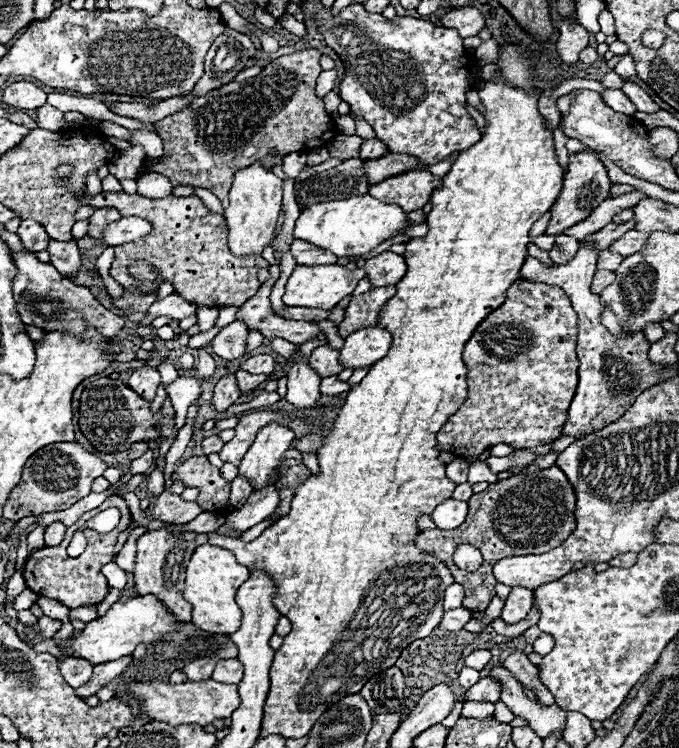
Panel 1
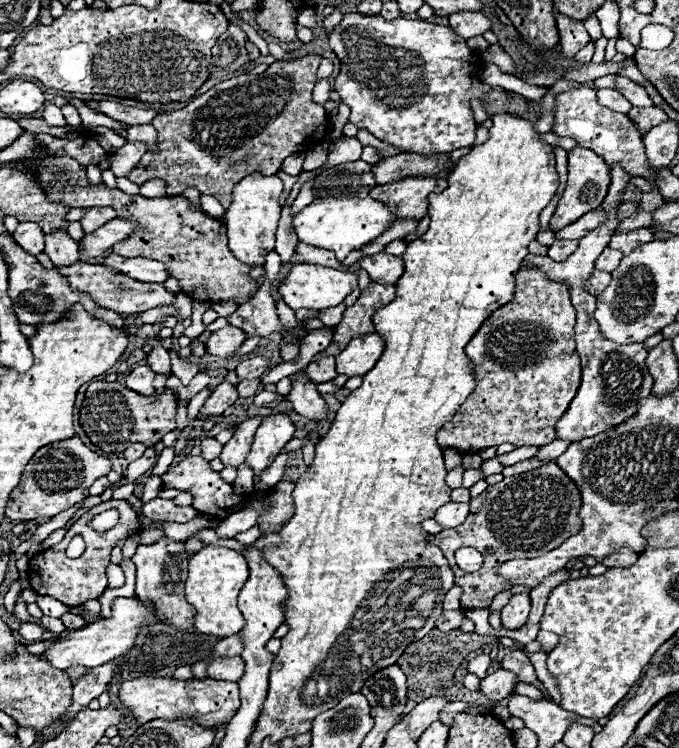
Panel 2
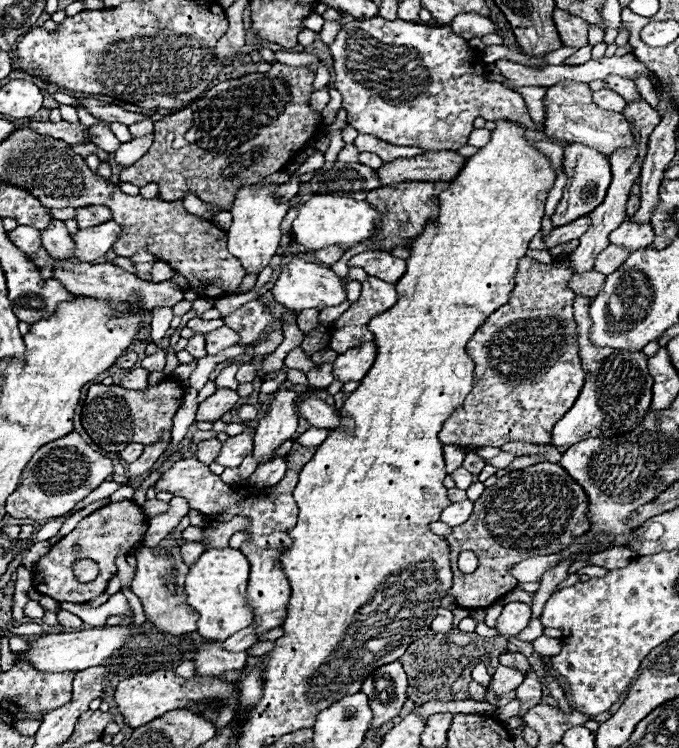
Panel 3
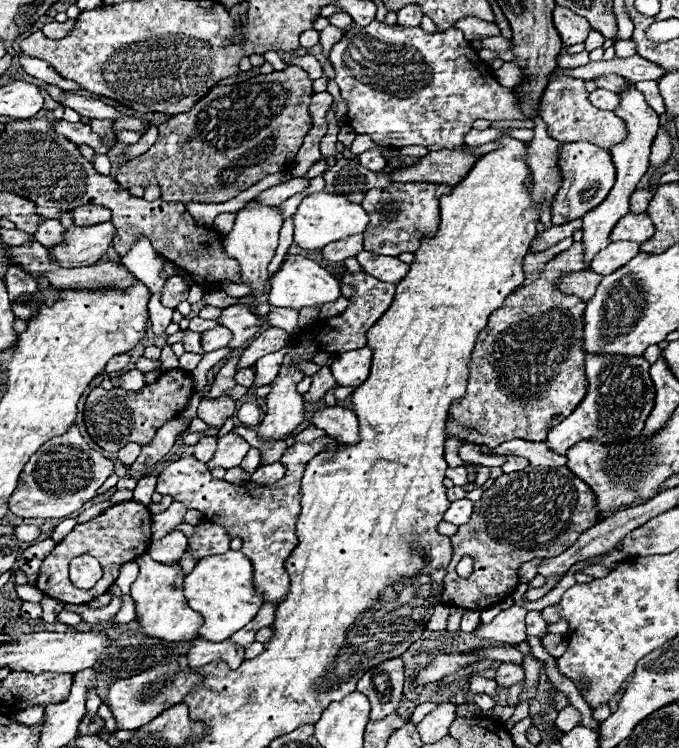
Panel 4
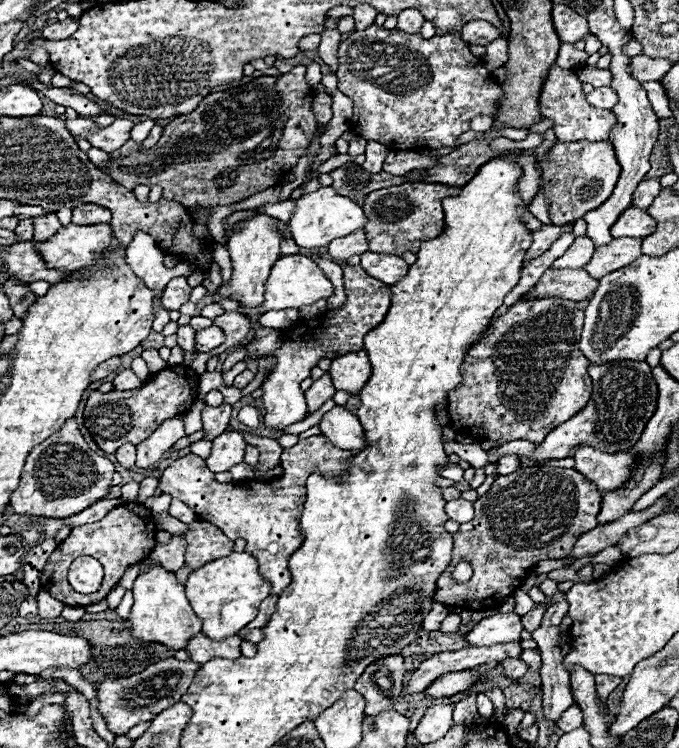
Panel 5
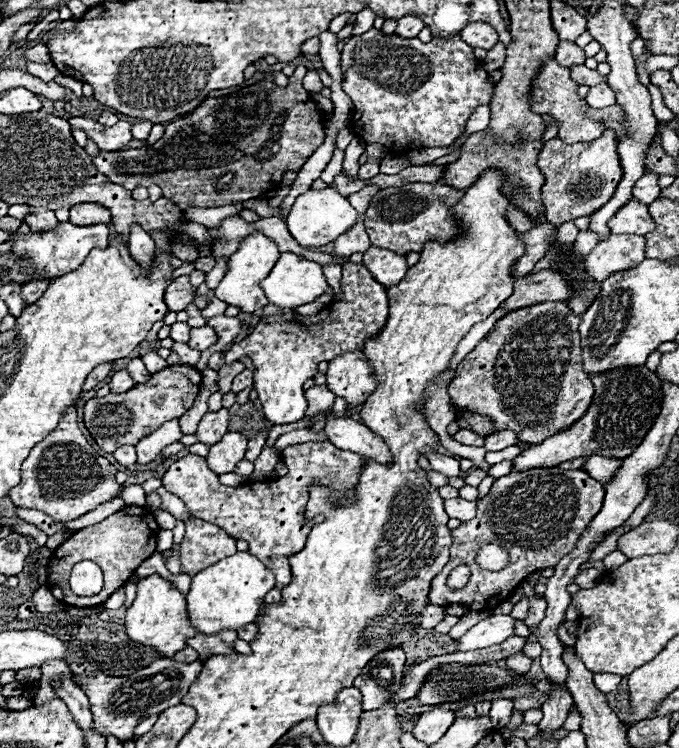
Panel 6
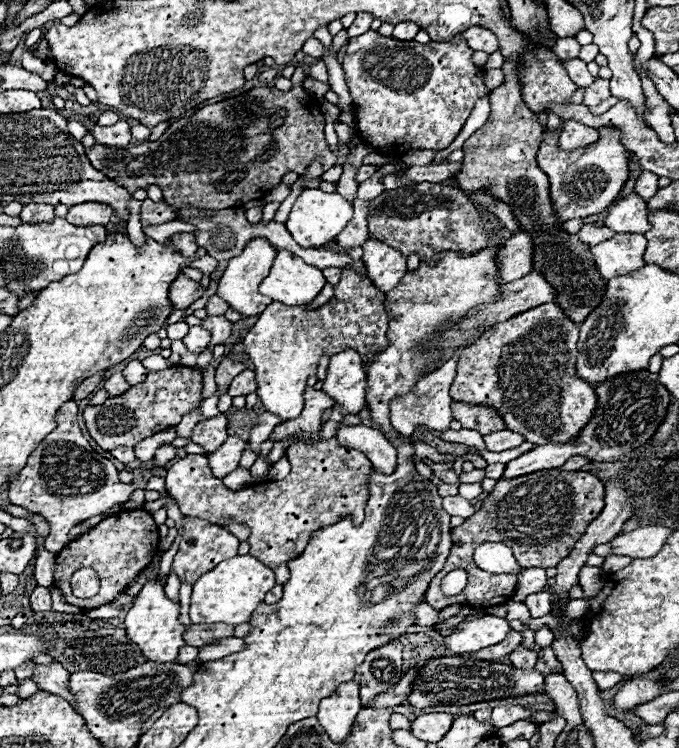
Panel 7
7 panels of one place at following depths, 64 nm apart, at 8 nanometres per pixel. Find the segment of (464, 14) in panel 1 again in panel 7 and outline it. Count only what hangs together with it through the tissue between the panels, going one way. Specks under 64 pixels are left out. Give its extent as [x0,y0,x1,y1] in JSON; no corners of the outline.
[462,26,498,54]

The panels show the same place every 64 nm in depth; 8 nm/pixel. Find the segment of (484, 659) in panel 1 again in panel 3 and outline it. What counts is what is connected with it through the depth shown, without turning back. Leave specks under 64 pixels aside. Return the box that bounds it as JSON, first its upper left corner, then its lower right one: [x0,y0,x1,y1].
[472,662,490,688]

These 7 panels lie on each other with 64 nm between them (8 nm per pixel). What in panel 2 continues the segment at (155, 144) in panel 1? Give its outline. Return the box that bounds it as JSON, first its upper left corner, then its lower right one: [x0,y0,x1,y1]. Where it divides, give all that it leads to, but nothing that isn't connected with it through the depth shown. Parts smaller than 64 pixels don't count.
[127,124,156,148]

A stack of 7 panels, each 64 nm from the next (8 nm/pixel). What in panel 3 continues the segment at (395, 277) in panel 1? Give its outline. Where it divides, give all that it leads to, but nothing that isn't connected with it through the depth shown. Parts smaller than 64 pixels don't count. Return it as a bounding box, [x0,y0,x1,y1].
[350,252,406,284]

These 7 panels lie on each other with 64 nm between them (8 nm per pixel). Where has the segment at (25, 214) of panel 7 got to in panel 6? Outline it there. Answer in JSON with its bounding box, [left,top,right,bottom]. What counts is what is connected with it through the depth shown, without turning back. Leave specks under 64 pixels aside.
[24,206,58,230]

